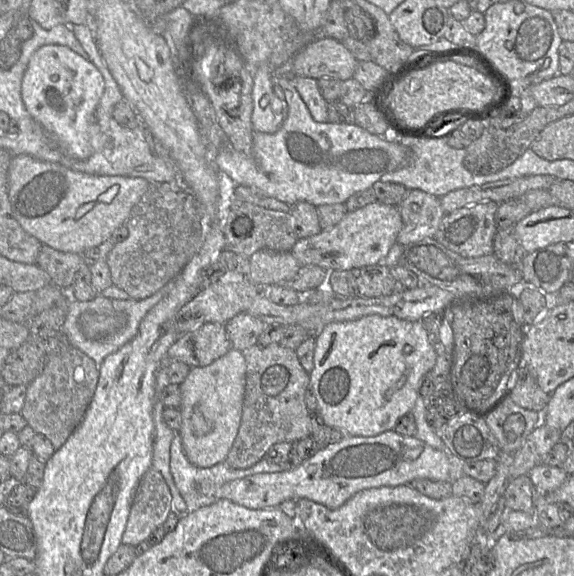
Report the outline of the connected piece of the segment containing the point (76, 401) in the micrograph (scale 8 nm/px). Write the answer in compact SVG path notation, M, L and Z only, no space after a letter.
M68 346L52 355L42 373L27 385L20 413L36 433L52 442L55 450L65 444L83 420L98 385L99 367L81 350Z

